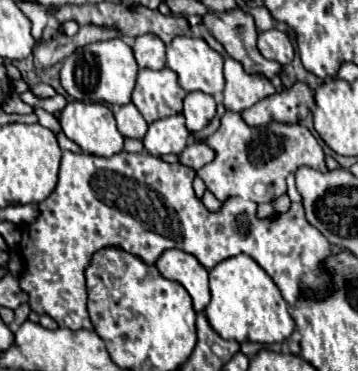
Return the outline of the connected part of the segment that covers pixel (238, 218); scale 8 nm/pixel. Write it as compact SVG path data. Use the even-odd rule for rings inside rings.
M64 151L58 185L42 203L36 205L38 217L34 223L22 227L22 241L26 245L26 273L20 275L20 287L30 295L30 307L38 315L50 315L60 327L68 329L94 329L88 319L86 309L86 281L84 269L88 267L92 255L102 247L120 247L128 253L142 257L146 263L154 263L162 251L178 247L186 253L196 255L196 259L212 269L216 263L234 257L238 253L250 255L278 285L282 297L288 305L294 305L300 293L310 293L322 297L330 291L330 275L322 271L322 261L330 255L330 243L326 237L314 227L308 225L302 203L290 203L286 213L278 213L276 217L260 219L258 203L244 199L228 199L222 203L218 213L208 211L202 201L196 197L192 189L192 179L196 171L184 167L180 163L164 163L158 157L142 151L142 153L118 153L112 157L96 157L96 155L78 155L72 151Z

